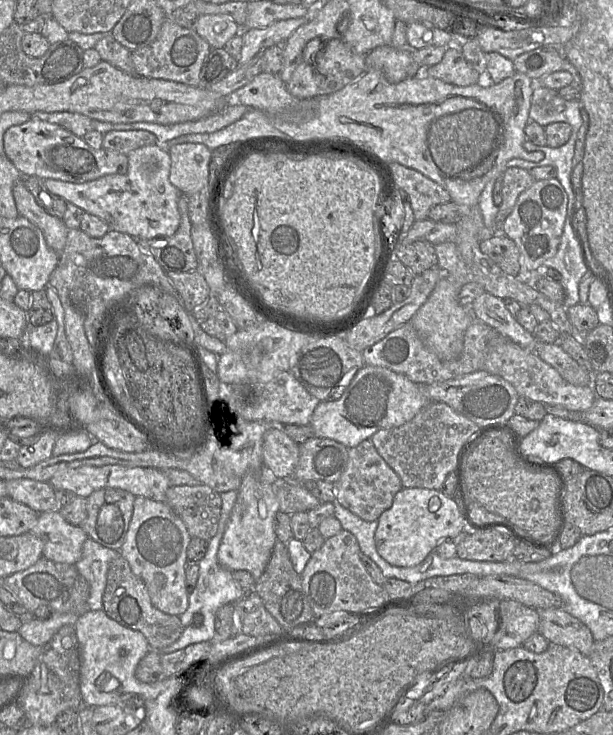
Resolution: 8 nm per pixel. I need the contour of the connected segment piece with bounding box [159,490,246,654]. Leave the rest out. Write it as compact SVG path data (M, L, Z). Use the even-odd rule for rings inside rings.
M229 490L220 493L221 510L220 518L215 535L207 541L207 550L203 558L198 561L199 571L196 586L189 594L189 605L186 611L179 615L179 619L183 626L183 632L180 637L171 645L161 649L160 654L174 652L183 649L189 645L200 642L212 642L216 639L216 631L214 627L215 613L225 604L234 604L246 595L246 591L242 589L234 581L232 571L223 568L217 560L217 551L223 537L227 520L237 498L237 491Z

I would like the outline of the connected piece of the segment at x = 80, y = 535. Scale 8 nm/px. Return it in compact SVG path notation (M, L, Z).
M51 510L38 513L38 520L30 530L43 542L43 557L57 563L76 564L82 554L82 546L88 538L87 533L80 525L68 523L59 510Z

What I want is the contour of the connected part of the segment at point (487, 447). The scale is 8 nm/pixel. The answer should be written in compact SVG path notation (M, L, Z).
M505 430L486 433L462 462L462 485L470 518L479 526L507 522L523 535L540 541L551 538L558 523L558 478L549 470L527 468L519 459L515 436Z

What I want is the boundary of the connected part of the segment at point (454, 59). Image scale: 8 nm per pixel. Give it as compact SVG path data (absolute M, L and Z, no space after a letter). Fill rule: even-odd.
M460 43L446 46L442 60L425 69L425 74L457 86L477 84L484 75L477 72L464 58Z

